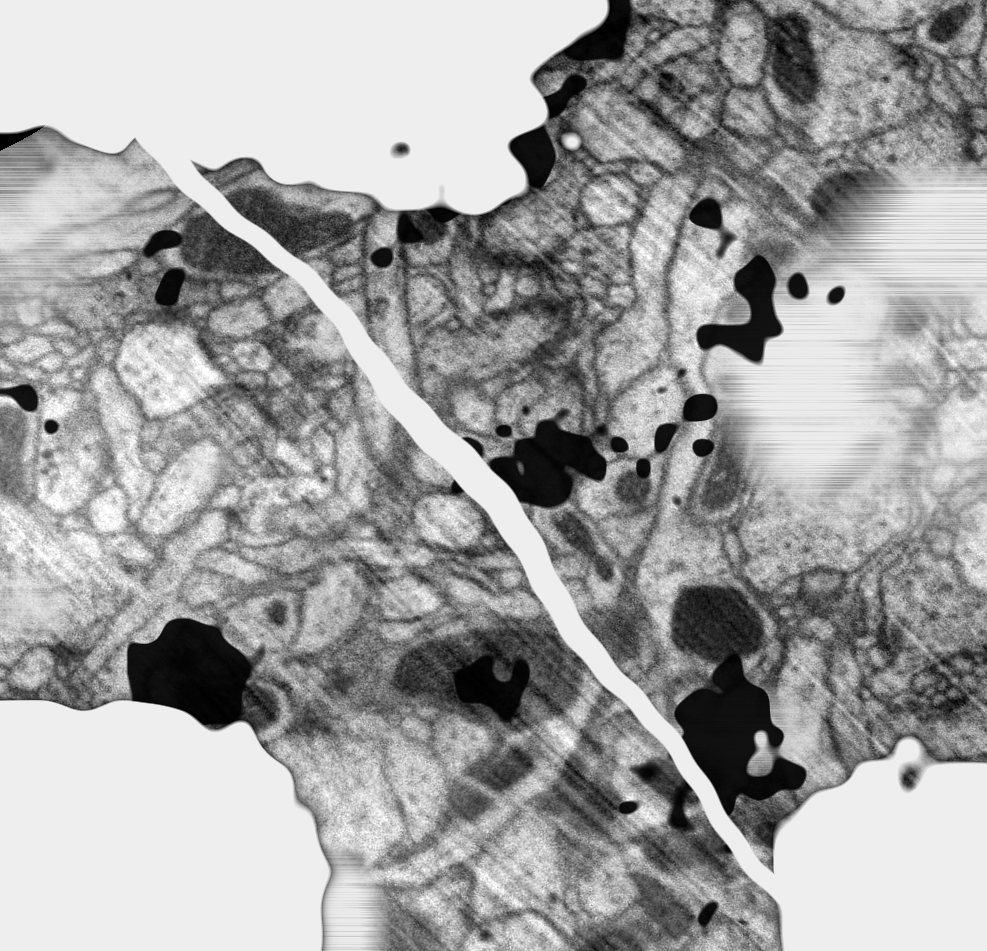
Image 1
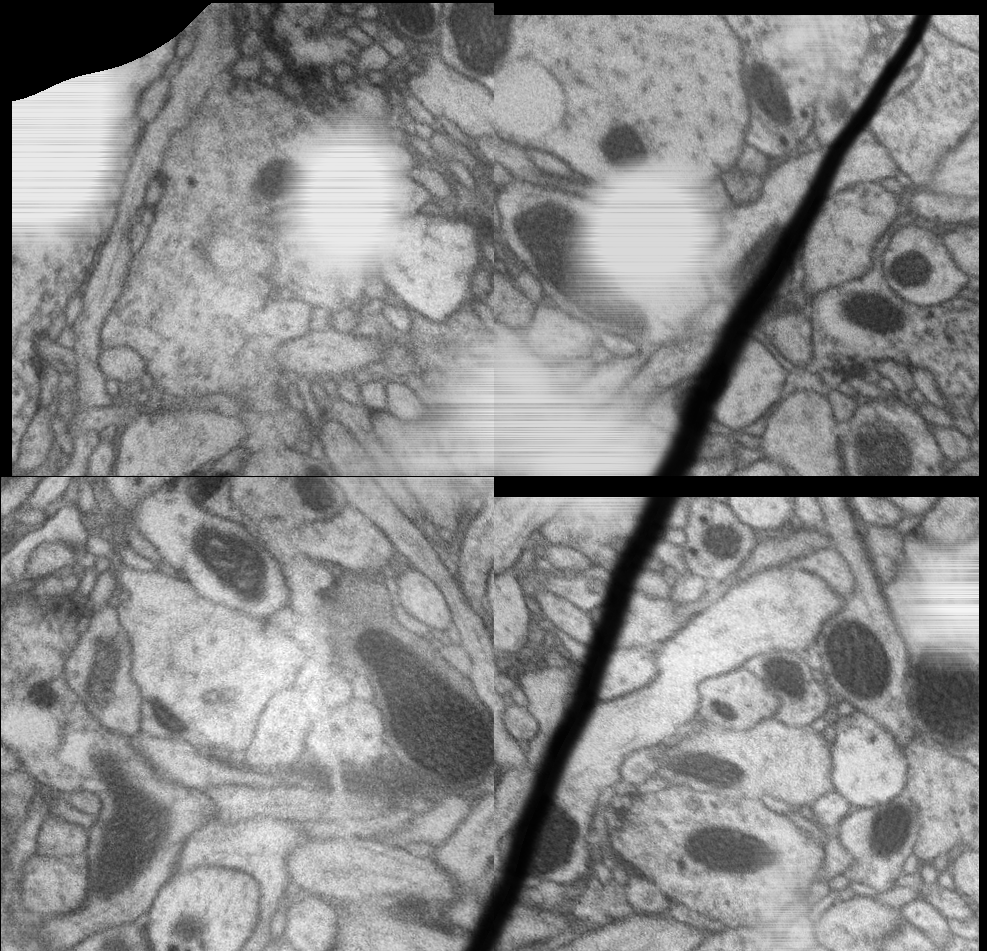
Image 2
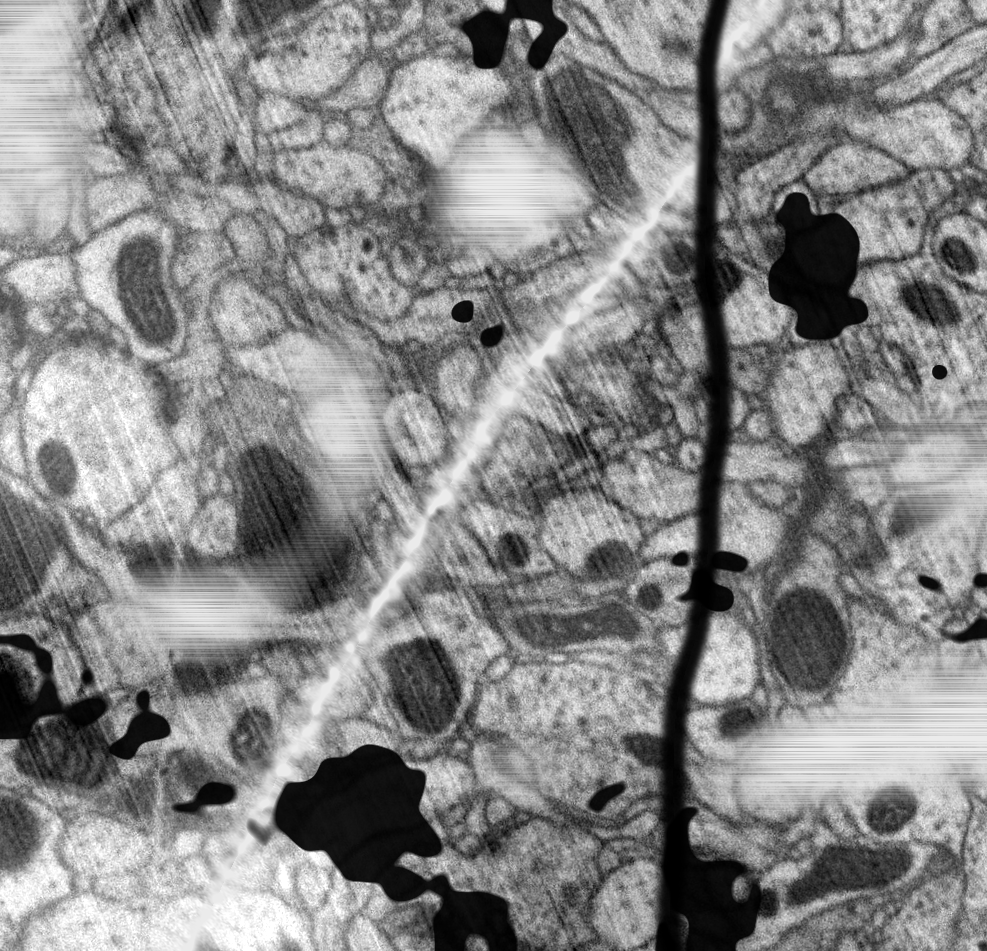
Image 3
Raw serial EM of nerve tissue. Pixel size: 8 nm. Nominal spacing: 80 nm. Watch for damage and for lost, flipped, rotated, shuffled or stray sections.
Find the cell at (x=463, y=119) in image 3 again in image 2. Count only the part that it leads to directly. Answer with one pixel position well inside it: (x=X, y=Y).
(x=429, y=260)

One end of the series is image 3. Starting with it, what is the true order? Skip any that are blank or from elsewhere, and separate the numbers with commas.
3, 1, 2

